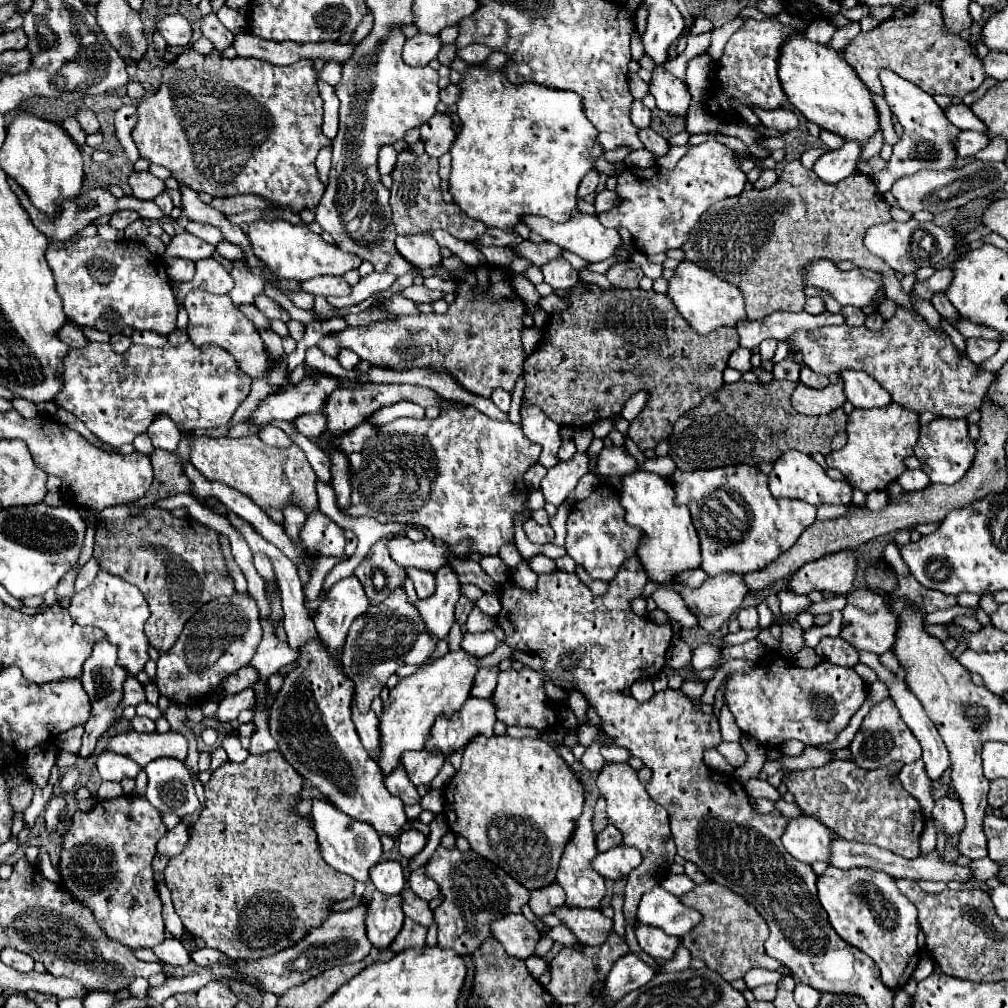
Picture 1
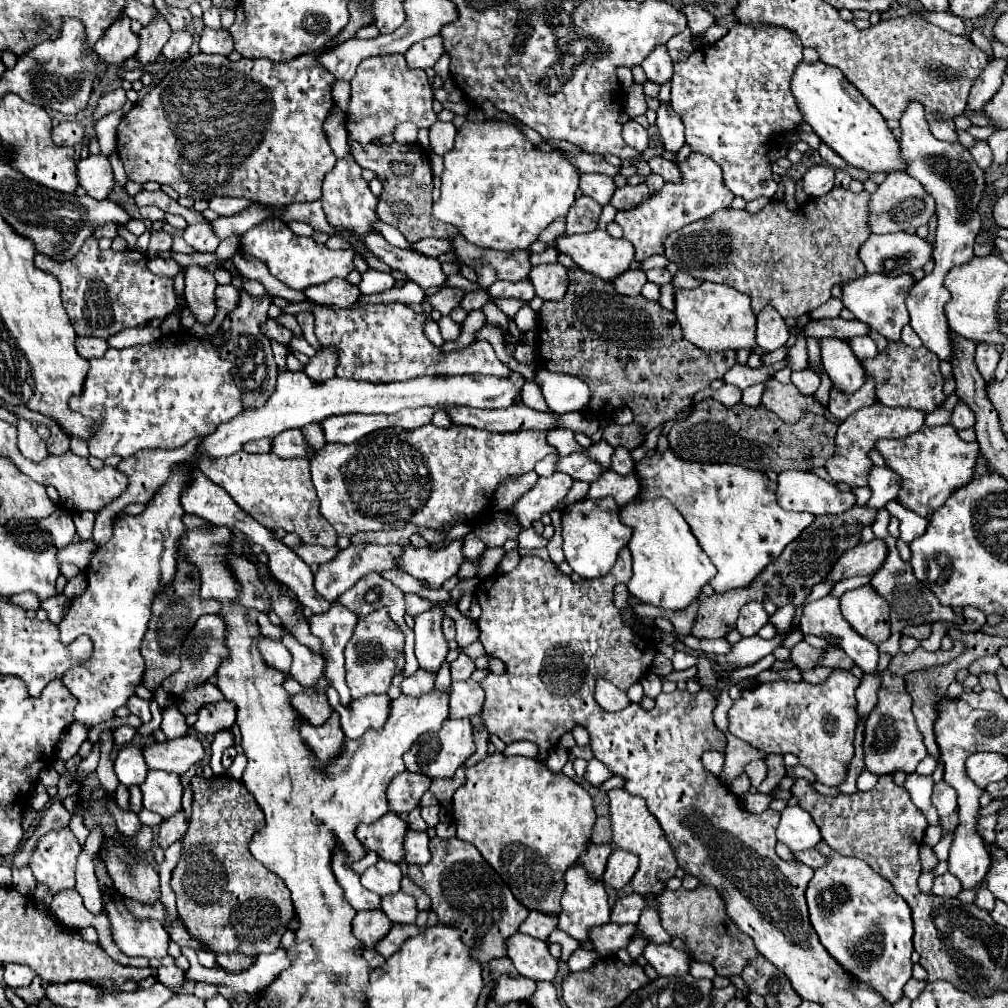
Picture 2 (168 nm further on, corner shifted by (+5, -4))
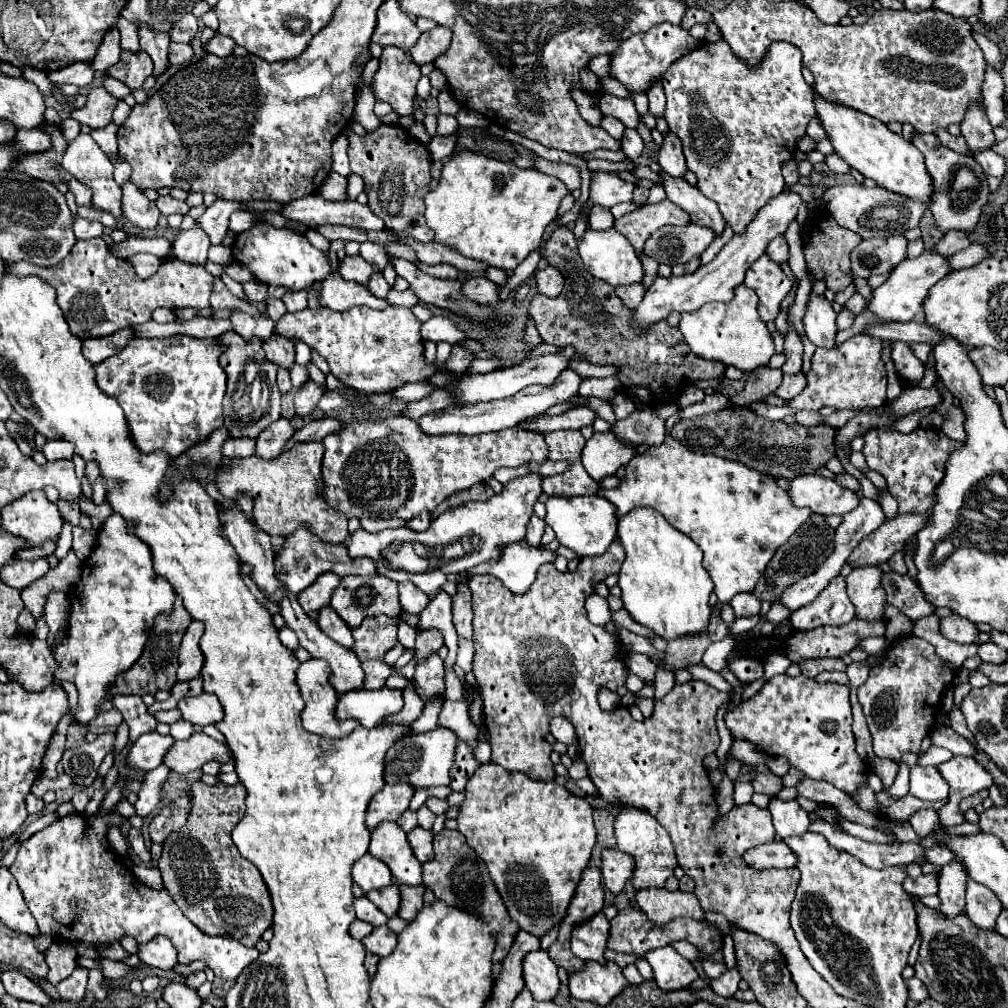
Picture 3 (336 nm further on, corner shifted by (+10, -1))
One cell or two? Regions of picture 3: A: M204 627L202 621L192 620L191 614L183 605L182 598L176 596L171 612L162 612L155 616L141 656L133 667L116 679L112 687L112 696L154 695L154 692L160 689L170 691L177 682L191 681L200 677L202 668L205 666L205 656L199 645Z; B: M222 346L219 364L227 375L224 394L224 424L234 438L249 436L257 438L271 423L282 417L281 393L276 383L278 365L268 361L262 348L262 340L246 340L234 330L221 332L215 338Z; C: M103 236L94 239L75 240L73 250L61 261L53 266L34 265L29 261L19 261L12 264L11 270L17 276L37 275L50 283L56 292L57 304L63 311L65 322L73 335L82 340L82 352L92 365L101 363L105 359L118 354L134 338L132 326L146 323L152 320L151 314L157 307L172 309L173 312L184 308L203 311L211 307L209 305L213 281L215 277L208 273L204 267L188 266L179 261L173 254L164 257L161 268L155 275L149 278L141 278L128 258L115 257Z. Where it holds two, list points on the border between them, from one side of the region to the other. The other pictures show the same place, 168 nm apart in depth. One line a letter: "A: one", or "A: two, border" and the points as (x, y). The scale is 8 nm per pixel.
A: two, border (192, 620), (186, 627), (179, 643), (177, 653), (178, 666), (175, 672), (177, 681)
B: one
C: two, border (131, 328), (126, 327), (105, 336), (87, 337), (82, 340)

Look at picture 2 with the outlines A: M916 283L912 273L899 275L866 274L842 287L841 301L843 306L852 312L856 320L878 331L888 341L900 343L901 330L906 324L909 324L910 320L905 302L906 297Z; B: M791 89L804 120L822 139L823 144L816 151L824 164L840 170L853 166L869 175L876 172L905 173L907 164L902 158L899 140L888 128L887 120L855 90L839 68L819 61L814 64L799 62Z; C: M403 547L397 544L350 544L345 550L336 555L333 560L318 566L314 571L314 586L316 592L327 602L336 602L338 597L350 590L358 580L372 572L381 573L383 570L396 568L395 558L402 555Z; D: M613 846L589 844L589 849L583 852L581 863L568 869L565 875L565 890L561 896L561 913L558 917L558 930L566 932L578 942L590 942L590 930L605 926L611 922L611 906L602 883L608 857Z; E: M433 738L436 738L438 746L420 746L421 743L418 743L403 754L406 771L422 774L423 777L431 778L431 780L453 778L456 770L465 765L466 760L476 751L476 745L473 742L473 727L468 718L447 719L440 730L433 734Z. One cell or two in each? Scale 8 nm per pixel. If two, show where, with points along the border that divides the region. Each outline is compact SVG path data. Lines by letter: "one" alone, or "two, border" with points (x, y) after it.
A: one
B: two, border (823, 143), (831, 147), (849, 165)
C: one
D: two, border (581, 862), (585, 871), (593, 879), (601, 881)
E: one

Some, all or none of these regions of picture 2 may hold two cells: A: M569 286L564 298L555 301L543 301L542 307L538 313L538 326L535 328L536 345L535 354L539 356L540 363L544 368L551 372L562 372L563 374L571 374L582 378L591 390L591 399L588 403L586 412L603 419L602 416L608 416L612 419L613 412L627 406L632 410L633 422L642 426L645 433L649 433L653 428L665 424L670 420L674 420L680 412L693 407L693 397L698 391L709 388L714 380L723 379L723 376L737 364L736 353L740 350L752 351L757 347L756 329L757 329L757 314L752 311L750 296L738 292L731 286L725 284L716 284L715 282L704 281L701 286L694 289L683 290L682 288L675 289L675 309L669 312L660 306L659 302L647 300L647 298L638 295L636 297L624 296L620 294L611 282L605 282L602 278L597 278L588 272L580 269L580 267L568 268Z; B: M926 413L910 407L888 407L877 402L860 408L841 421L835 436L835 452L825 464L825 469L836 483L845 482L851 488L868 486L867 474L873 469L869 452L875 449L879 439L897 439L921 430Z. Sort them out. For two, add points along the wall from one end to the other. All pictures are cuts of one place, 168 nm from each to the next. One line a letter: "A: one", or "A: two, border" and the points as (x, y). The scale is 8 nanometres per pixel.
A: two, border (673, 312), (680, 326), (682, 336), (693, 345), (709, 352), (732, 350), (735, 353)
B: one

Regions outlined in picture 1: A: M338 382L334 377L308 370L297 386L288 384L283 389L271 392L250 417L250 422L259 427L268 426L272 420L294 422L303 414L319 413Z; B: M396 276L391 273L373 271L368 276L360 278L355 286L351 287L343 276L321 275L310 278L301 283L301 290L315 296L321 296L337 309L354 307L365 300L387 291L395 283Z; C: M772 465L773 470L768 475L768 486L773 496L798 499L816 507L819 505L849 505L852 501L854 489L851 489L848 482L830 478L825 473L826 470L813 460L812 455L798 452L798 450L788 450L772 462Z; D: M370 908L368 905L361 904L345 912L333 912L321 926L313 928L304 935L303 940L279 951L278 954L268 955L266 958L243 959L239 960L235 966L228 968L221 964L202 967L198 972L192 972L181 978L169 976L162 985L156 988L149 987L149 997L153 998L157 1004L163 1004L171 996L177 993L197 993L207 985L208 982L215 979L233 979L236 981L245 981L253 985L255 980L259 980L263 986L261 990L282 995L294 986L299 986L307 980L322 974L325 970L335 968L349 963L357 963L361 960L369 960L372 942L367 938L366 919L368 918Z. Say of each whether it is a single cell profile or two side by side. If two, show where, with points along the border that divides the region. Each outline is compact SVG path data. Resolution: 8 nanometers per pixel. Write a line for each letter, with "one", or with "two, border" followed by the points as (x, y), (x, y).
A: one
B: two, border (352, 287), (347, 295), (325, 298)
C: one
D: one

